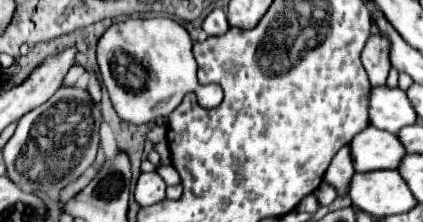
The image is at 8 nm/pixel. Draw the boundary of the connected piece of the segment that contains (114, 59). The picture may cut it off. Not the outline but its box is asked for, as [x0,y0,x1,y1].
[97,18,199,124]

